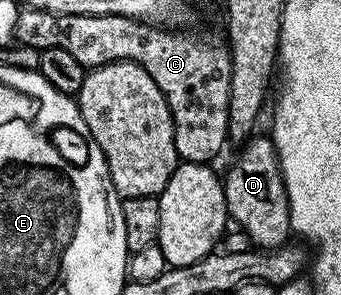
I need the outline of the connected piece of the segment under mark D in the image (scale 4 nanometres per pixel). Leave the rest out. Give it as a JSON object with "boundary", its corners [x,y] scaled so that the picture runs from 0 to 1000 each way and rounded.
{"boundary":[[[736,458],[707,492],[701,542],[657,583],[663,715],[707,783],[721,786],[748,841],[815,841],[853,810],[850,688],[833,631],[827,569],[815,556],[815,512],[789,458]]]}

